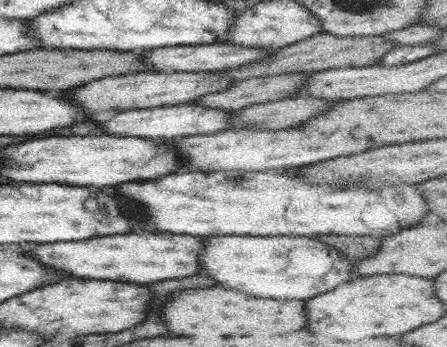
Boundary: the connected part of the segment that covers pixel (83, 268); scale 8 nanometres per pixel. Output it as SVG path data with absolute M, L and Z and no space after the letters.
M132 232L110 234L78 242L50 242L28 244L26 253L32 253L47 268L62 270L76 278L116 280L116 282L161 282L172 278L194 276L200 272L198 256L204 250L205 237L166 232Z

